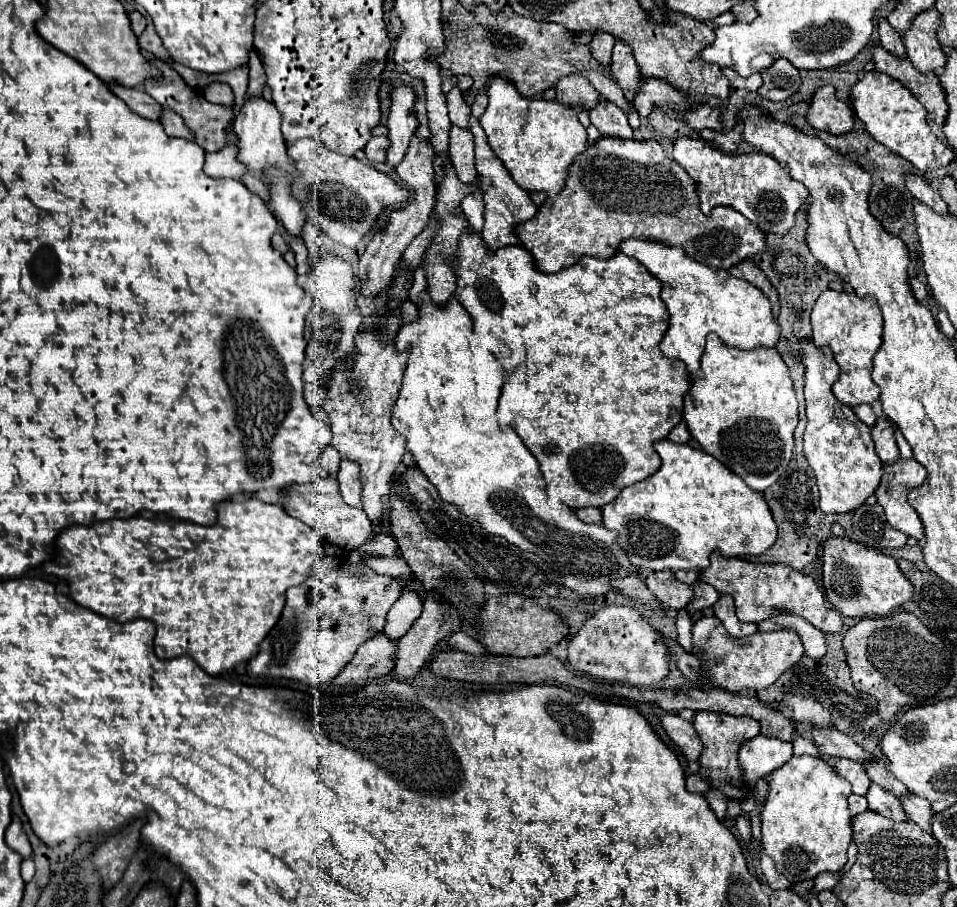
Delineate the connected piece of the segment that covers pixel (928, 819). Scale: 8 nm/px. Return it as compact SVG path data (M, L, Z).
M908 792L906 798L900 798L900 804L902 804L906 816L908 816L912 822L916 822L922 830L930 832L930 824L932 824L934 812L932 812L932 808L930 808L930 802L926 802L926 798Z

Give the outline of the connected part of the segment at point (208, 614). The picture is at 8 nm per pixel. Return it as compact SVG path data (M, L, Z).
M254 498L246 502L222 502L218 506L216 526L150 518L70 526L58 536L56 548L58 554L46 562L42 570L66 578L70 582L70 594L80 606L116 622L130 622L136 618L152 620L158 628L158 658L170 660L190 656L210 676L226 674L240 662L254 658L260 642L282 616L286 590L306 582L318 558L326 556L322 538L310 530L310 526L288 516L282 506L264 504Z

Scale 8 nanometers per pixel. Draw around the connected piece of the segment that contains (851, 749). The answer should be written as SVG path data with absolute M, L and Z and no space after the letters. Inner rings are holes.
M812 726L810 736L814 744L820 748L822 754L828 756L838 756L838 758L848 758L854 762L864 762L864 760L874 760L870 752L860 748L850 736L838 732L836 728L830 726Z

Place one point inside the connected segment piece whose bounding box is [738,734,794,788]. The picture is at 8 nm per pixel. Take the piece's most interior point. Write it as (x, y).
(760, 756)

